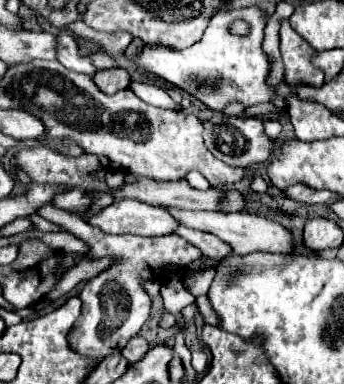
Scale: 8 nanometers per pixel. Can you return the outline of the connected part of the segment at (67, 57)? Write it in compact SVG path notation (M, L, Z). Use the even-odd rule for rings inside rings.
M67 29L59 31L57 33L57 61L61 65L65 65L67 69L71 69L71 71L85 73L85 75L93 75L95 73L93 63L87 57L81 57L77 51L79 49L75 45L73 35Z

